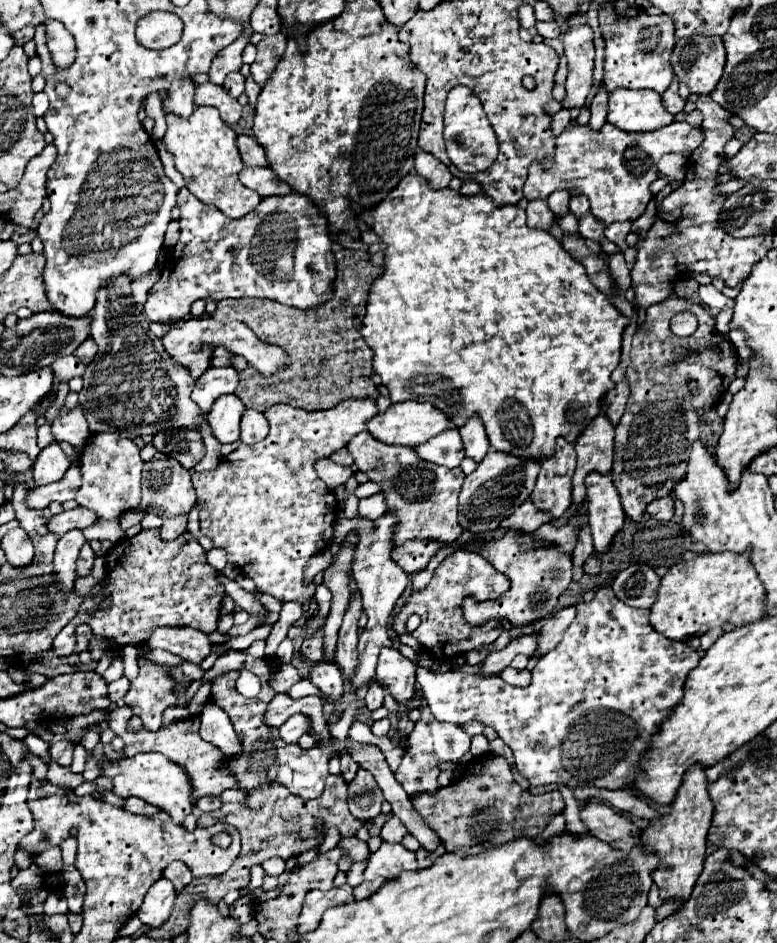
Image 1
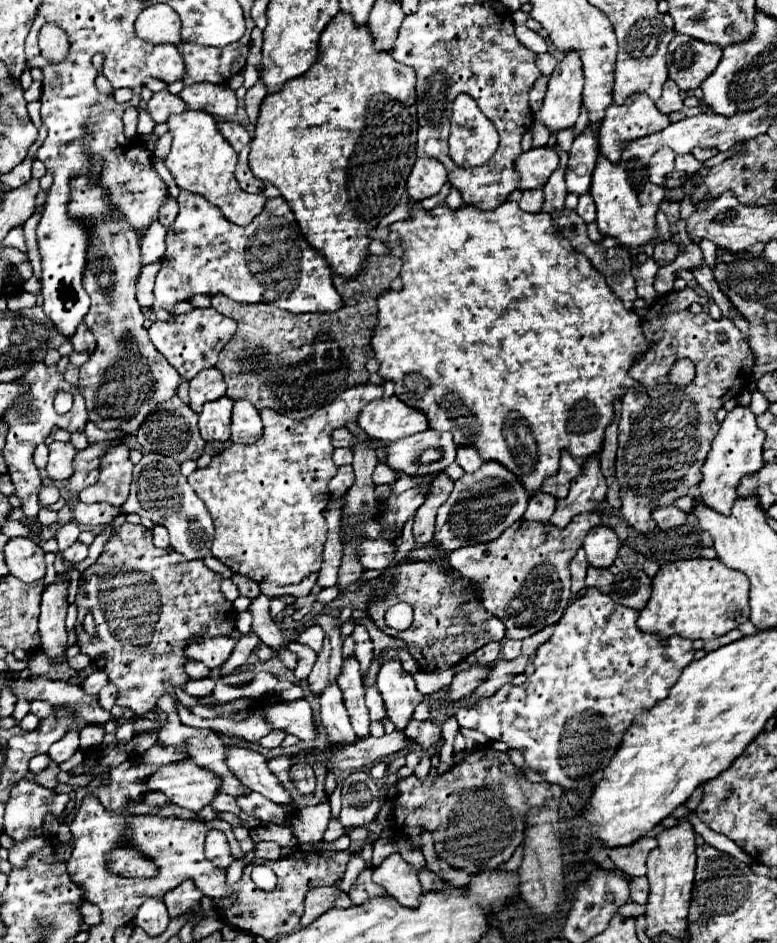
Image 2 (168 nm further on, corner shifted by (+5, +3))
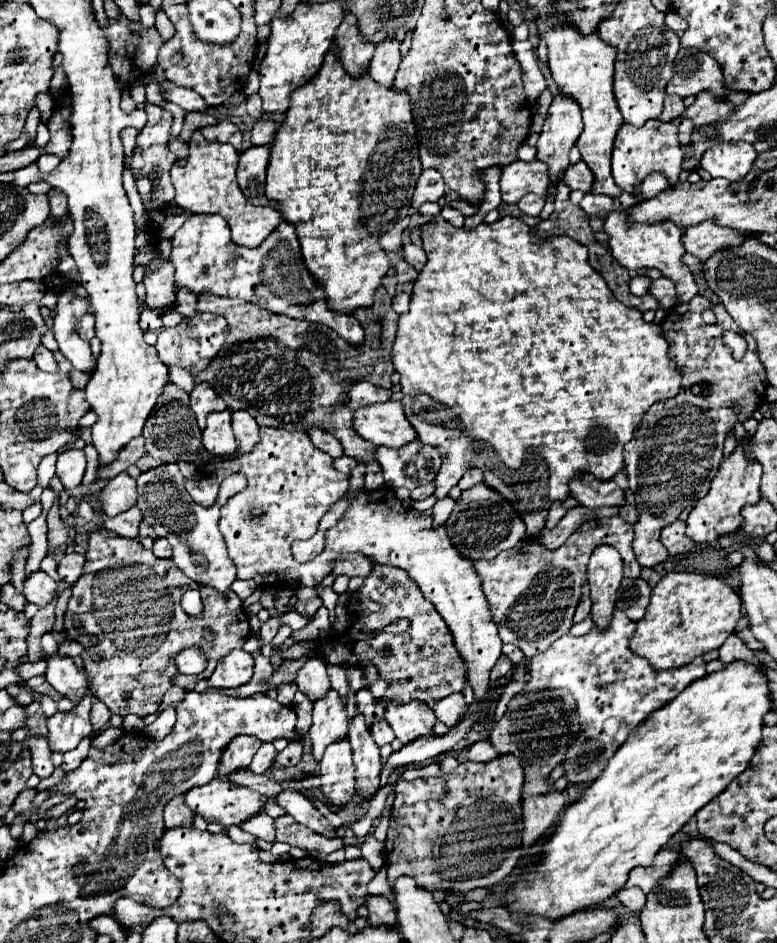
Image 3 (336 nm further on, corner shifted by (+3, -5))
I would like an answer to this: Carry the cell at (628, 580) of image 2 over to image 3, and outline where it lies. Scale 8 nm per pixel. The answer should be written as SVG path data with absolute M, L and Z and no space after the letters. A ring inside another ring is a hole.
M625 577L617 593L617 609L621 609L631 621L641 621L651 597L651 587L643 579Z

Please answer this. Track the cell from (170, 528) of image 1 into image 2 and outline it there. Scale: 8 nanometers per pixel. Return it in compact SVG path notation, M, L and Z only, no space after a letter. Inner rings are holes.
M155 525L155 527L153 527L153 545L155 545L155 547L169 547L167 529L163 529L161 525Z

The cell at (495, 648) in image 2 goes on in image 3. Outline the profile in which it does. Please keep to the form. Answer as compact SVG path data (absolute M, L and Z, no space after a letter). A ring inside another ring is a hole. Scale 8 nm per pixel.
M501 655L501 657L497 659L497 663L495 663L493 671L491 671L491 681L497 681L497 679L505 677L513 667L515 667L515 665L511 663L511 659L509 659L507 655Z

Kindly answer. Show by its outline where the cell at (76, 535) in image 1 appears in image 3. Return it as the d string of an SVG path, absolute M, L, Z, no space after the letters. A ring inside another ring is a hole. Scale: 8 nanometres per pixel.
M53 655L47 659L47 673L45 679L53 685L55 691L59 691L63 697L71 699L75 705L87 697L93 695L89 691L89 677L83 669L75 667L71 657Z

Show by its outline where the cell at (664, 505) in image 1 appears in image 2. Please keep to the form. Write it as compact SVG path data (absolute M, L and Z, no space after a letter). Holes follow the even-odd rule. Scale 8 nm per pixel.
M669 505L669 507L661 507L661 509L655 509L653 511L653 519L655 523L659 525L659 529L667 531L671 527L677 527L677 525L683 525L687 515L683 511L679 511L675 505Z

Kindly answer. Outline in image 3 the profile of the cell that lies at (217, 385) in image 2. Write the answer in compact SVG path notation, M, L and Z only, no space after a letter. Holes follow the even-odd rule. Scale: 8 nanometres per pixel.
M199 383L191 391L191 409L193 409L195 417L197 417L199 429L205 429L207 415L215 413L215 411L225 411L227 405L225 405L225 401L207 383Z

